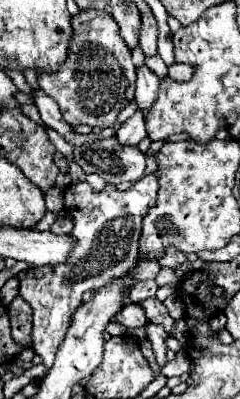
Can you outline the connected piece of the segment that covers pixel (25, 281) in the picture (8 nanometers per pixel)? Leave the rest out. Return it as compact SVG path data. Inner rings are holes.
M143 176L125 192L115 192L111 184L107 184L101 192L95 192L87 182L77 182L65 188L65 212L73 218L71 236L75 238L75 246L67 256L65 264L47 264L43 268L29 268L19 272L19 294L21 298L33 308L33 350L43 358L43 364L51 368L55 354L71 326L71 316L83 304L83 294L87 290L99 290L107 286L111 280L125 276L135 262L139 260L139 236L141 236L141 222L147 216L149 208L155 204L157 196L157 176Z

